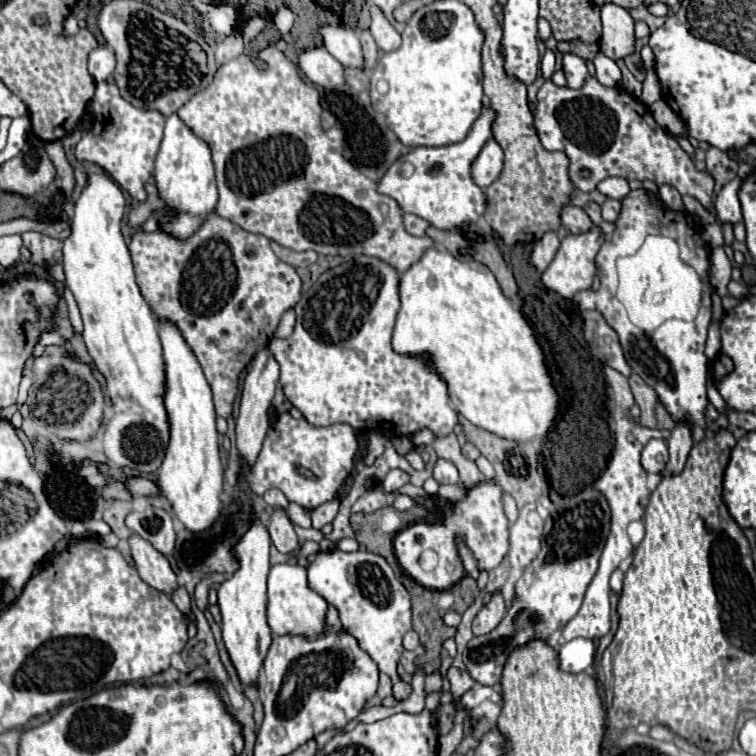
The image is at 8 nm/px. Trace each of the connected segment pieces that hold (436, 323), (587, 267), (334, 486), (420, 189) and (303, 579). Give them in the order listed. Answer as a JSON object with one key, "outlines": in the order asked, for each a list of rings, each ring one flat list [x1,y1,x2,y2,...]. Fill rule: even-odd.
{"outlines":[[[431,247,417,263,399,275,399,297,401,309,393,329,395,353,427,357,429,367,447,383,453,407,465,419,475,427,513,441,529,441,547,433,557,415,559,397,545,369,545,357,529,323,521,311,513,309,511,301,501,293,493,273,483,263,463,263,449,251]],[[593,227,591,231,581,233,581,235,567,235,561,241,561,247,559,247,555,259,551,261,551,265,541,273,541,283,547,289,553,289,555,293,559,293,563,299,573,299,575,293,589,289,595,279,595,255,597,255,601,243,603,243,603,233,597,227]],[[281,413,277,418,269,425,269,433,263,441,263,449,257,457,255,463,247,463,245,459,241,459,241,473,245,477,245,483,247,487,255,493,255,495,263,495,267,489,281,489,285,493,285,497,309,511,317,509,319,505,331,501,337,497,339,489,343,487,345,479,349,477,349,473,353,471,353,465,355,465,355,455,359,451,359,441,357,441,357,435,353,431,353,427,349,425,331,425,331,427,311,427,305,419,293,419,290,413],[303,467,307,471,313,473,315,479,311,477,305,477,301,475,297,469]],[[483,109,481,117,463,141,443,147,415,147,413,151,401,155,381,177,377,191,395,199,403,213,423,217,437,229,453,229,463,223,475,223,485,211,485,193,481,189,489,187,503,169,503,151,499,143,491,139,493,117,493,109],[471,157,477,157,473,165]],[[288,563,270,564,269,579,267,579,267,621,273,633,285,635,309,635,315,637,323,631,327,613,327,601,309,589,307,583,307,569,301,565]]]}

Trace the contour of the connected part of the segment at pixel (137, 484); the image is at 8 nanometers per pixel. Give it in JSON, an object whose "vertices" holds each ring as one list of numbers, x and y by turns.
{"vertices":[[129,477,127,487,129,487,129,493,131,493,133,499,137,499,137,497,157,497,159,495,157,485,151,479,145,479,145,477]]}

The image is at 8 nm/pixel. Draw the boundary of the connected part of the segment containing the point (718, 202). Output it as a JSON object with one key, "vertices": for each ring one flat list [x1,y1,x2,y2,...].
{"vertices":[[735,177,729,181,717,195,715,199,715,209,717,217,723,223,737,223,741,221,741,203,739,203,739,187,741,187,741,177]]}

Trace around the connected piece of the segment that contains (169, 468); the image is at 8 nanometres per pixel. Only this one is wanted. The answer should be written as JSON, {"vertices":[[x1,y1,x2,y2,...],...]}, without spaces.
{"vertices":[[157,319,157,323,165,359,163,405,169,421,169,445,159,469,157,485,171,501,175,517,189,531,205,531,219,515,219,495,223,491,223,467,219,459,219,433,215,429,213,395,205,375,201,373,201,365,197,365,197,357,193,357,193,351,185,345,177,325,161,319]]}

